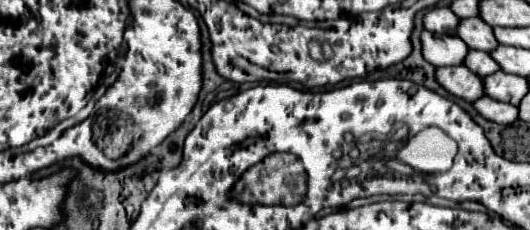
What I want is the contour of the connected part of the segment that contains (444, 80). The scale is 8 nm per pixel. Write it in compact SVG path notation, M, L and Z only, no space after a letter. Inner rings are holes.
M442 66L442 68L436 68L434 76L436 76L438 84L444 86L446 92L450 92L458 98L474 102L480 96L484 96L480 76L470 72L466 66L448 66L448 68Z

